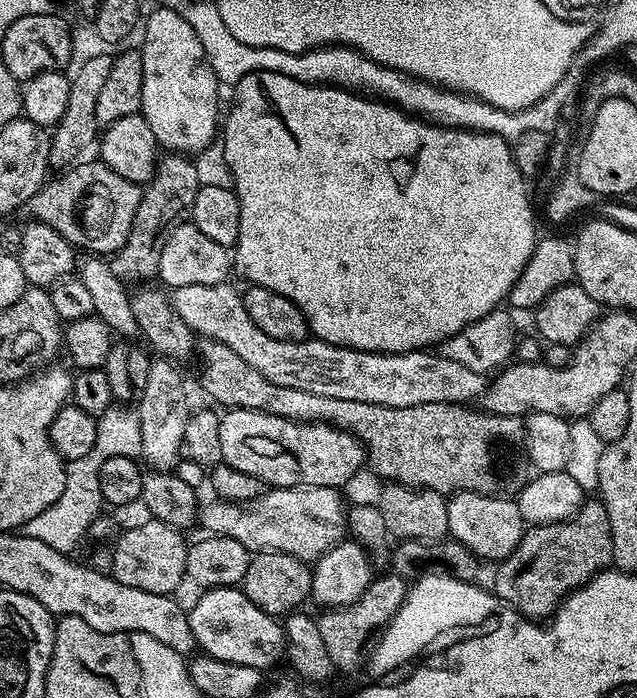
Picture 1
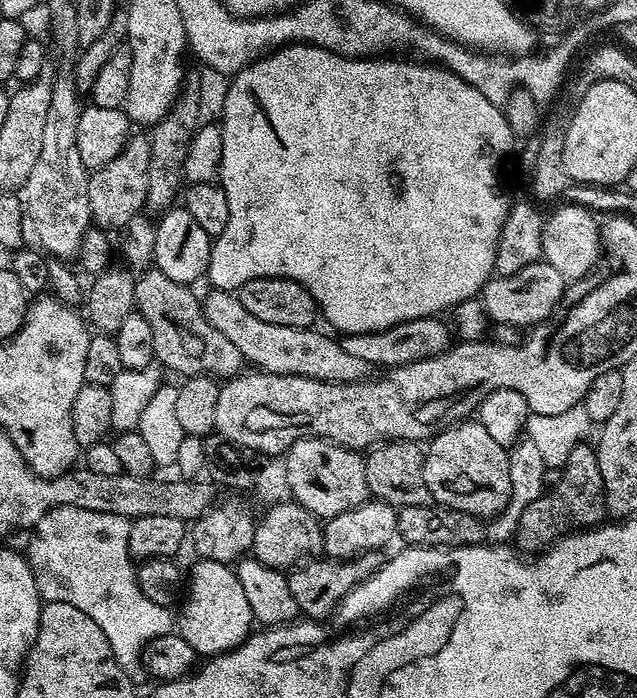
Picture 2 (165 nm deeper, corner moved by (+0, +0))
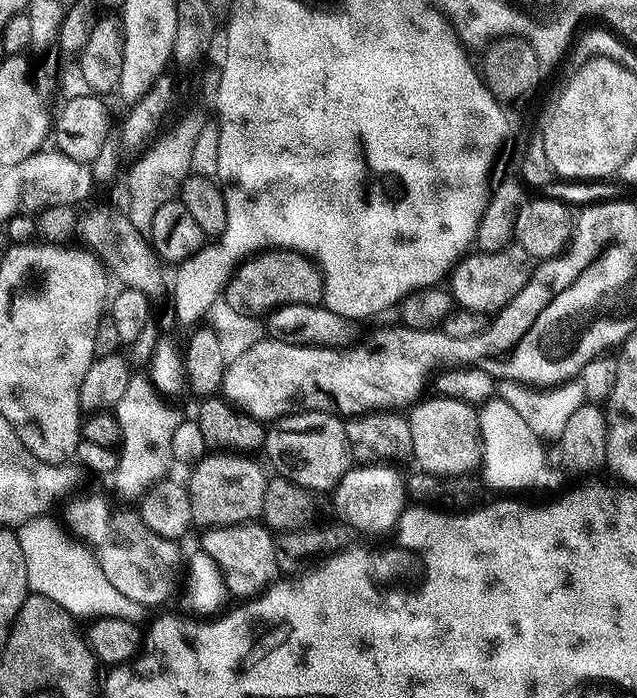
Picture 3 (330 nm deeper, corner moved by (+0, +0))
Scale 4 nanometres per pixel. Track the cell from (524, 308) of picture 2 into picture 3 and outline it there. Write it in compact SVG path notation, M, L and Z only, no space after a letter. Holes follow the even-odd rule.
M515 242L497 252L469 251L450 273L452 299L461 309L495 314L505 308L524 289L533 271L526 250L522 250Z

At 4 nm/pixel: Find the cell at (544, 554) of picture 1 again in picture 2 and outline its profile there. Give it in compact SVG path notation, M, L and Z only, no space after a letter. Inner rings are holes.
M591 443L576 444L557 476L560 477L556 480L556 489L553 492L545 491L530 506L526 506L518 518L514 544L521 553L539 554L570 532L605 523L602 470L598 470L596 450Z

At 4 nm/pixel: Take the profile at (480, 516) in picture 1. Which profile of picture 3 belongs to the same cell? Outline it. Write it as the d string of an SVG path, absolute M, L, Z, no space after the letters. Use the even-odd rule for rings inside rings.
M432 394L432 397L421 398L407 409L410 422L410 442L412 443L411 459L417 460L419 471L430 475L449 477L466 476L473 471L472 467L481 463L481 442L477 409L471 403L456 400L454 397Z

